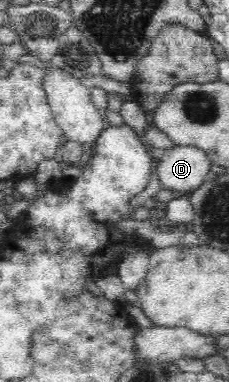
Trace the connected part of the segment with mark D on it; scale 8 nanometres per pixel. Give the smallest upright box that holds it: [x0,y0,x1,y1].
[157,145,212,192]

